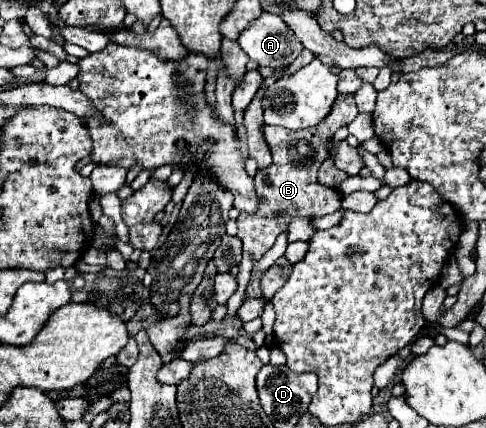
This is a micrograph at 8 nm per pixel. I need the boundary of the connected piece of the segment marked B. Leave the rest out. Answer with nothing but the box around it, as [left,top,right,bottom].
[225,94,357,320]

